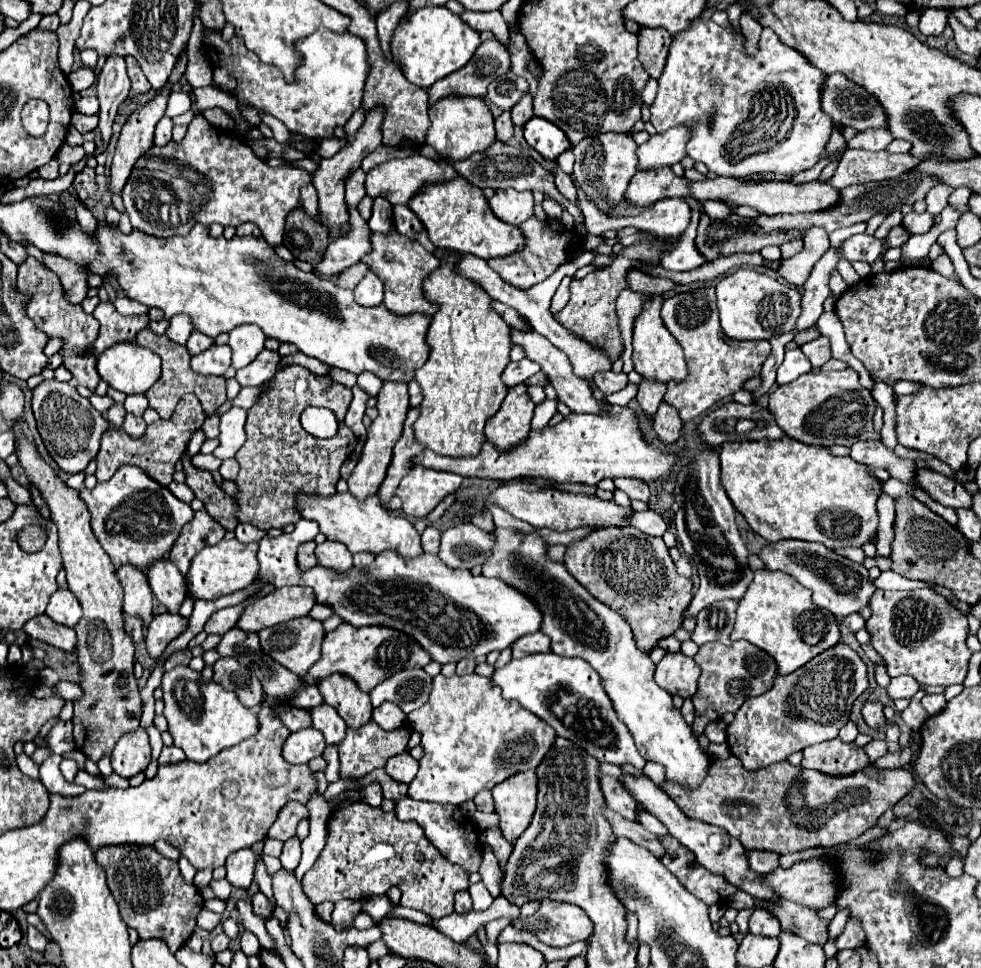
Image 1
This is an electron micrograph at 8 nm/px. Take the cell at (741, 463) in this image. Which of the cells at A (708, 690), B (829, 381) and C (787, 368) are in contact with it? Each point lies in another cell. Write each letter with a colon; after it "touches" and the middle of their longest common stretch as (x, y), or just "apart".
A: apart
B: touches (805, 443)
C: apart

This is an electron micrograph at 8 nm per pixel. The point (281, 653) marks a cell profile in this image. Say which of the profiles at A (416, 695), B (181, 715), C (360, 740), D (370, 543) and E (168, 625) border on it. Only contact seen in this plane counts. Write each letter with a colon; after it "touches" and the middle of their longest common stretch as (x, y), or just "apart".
A: apart
B: apart
C: apart
D: apart
E: apart

